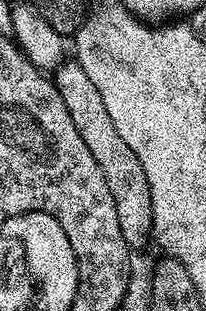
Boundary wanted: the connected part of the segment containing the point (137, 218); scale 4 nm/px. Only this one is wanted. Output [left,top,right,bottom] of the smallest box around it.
[55,61,153,249]

